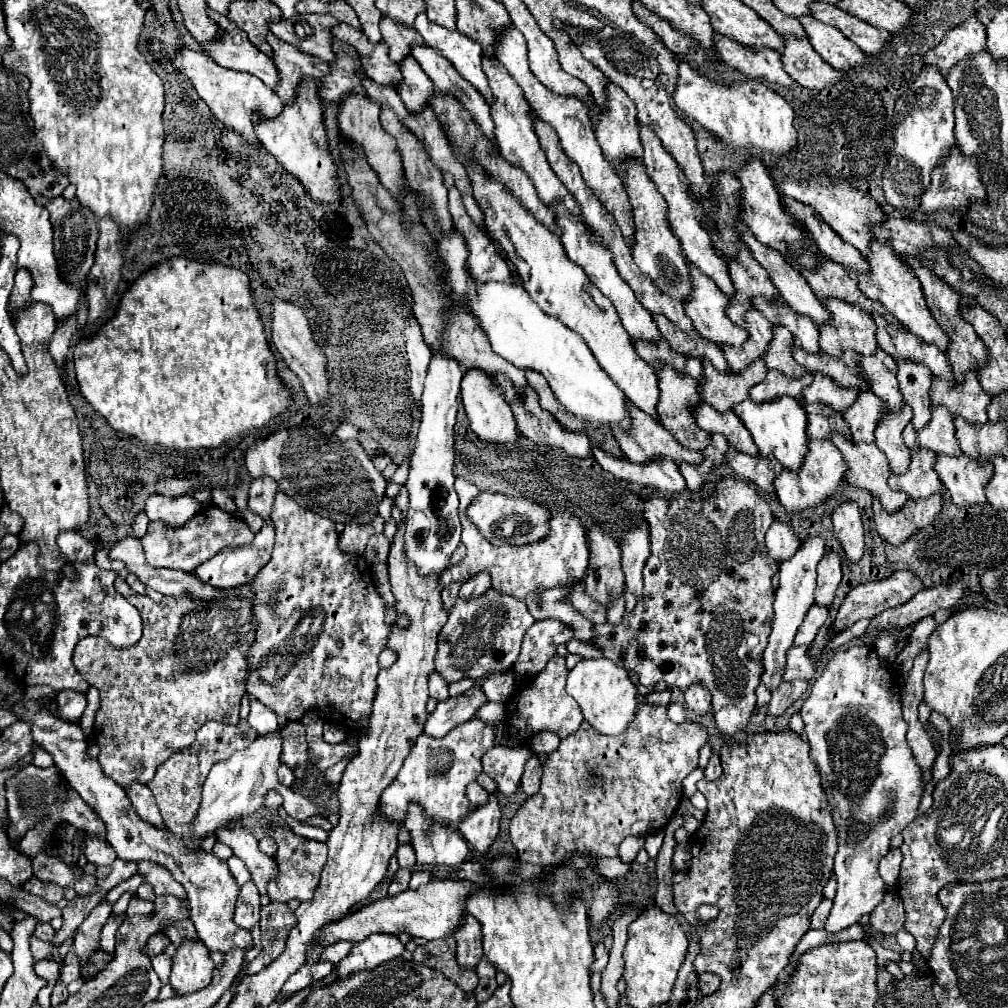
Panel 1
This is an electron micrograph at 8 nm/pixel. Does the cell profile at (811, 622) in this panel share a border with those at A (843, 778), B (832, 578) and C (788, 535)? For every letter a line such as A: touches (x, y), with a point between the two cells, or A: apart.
A: apart
B: touches (820, 606)
C: apart

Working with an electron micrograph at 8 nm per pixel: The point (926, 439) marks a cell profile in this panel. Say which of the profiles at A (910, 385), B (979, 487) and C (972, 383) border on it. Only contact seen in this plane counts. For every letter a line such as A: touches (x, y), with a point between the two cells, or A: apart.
A: touches (927, 422)
B: touches (950, 455)
C: touches (945, 407)

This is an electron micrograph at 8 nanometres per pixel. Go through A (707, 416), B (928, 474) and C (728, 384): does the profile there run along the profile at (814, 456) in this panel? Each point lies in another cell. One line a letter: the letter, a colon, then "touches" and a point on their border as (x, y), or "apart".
A: apart
B: apart
C: apart

